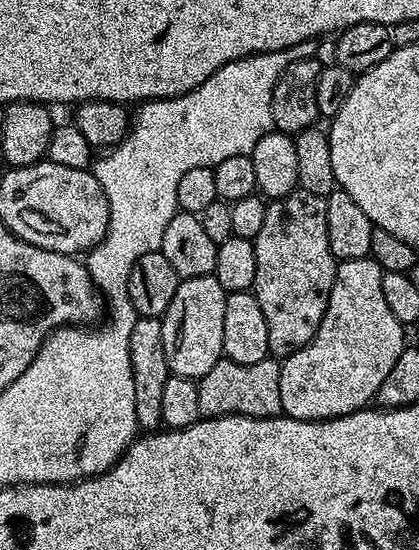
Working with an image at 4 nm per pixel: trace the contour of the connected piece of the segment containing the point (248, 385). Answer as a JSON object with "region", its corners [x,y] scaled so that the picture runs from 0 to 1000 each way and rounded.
{"region":[[[532,647],[520,655],[520,662],[511,662],[511,669],[501,669],[501,676],[492,676],[492,684],[482,684],[468,695],[473,705],[473,742],[477,744],[480,760],[527,760],[530,756],[597,756],[599,760],[663,760],[673,753],[673,713],[663,707],[668,696],[668,658],[656,649],[642,647],[616,655],[616,662],[558,662],[558,655]]]}

